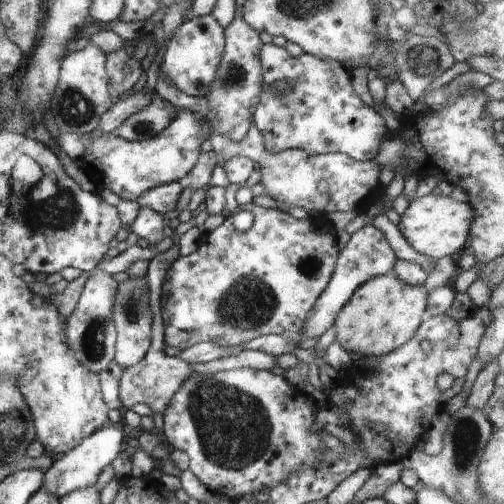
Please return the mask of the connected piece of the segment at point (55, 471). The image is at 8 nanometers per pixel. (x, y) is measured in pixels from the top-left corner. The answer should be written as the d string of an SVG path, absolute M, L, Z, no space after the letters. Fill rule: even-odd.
M109 424L100 430L85 437L71 451L65 452L64 456L56 457L56 460L44 471L41 488L60 500L65 494L94 487L100 472L118 456L118 453L125 448L123 426Z

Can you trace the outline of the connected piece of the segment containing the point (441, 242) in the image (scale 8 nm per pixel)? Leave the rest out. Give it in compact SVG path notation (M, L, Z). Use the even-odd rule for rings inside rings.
M430 193L416 197L410 202L406 212L401 216L398 228L416 252L438 260L467 250L469 230L475 219L475 213L468 203L456 201L443 194Z

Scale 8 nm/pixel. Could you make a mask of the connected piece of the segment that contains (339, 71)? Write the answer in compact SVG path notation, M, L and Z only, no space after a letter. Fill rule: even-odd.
M274 43L263 44L259 59L262 69L261 93L251 118L262 133L263 145L268 154L298 149L307 155L342 153L354 161L372 161L377 157L389 131L386 121L379 112L367 106L356 95L350 81L351 73L343 63L332 59L321 59L310 53L292 57L284 47ZM278 84L286 84L289 92L276 97L271 91L271 86Z

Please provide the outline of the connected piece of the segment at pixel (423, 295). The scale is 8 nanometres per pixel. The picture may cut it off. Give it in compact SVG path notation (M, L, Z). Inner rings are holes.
M394 274L371 278L356 289L350 300L337 314L334 324L336 328L335 340L346 352L356 353L360 357L387 355L406 344L416 334L416 329L421 323L422 314L427 314L427 296L427 288L424 285L422 287L410 286Z

